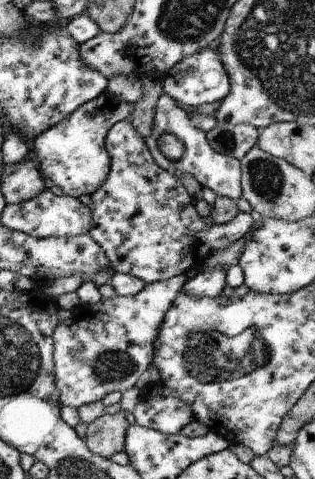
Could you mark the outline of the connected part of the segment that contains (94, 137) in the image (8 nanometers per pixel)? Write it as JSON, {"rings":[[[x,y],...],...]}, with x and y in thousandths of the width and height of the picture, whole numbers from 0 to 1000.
{"rings":[[[333,188],[124,280],[95,296],[95,322],[137,376],[149,384],[181,386],[206,409],[248,413],[302,403],[340,374],[349,351],[346,322],[330,305],[340,271],[378,253],[406,251],[410,236],[413,215]]]}

